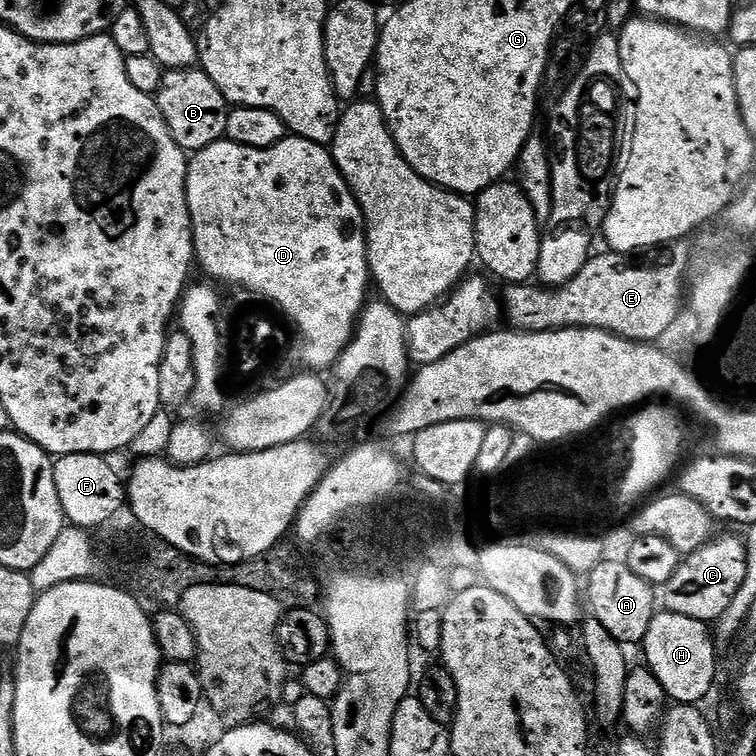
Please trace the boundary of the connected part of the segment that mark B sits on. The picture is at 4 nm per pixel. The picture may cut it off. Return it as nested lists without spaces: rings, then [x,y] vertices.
[[[199,67],[165,71],[154,99],[174,142],[183,148],[185,153],[198,153],[206,146],[225,139],[224,131],[230,105],[222,90],[218,90],[218,86],[214,86],[212,79]]]

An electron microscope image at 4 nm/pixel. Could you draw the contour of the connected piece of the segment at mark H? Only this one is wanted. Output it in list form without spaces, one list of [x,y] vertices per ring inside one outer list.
[[[667,610],[652,616],[642,645],[645,665],[655,673],[667,697],[679,704],[696,704],[716,684],[715,637],[711,627],[700,619]]]

